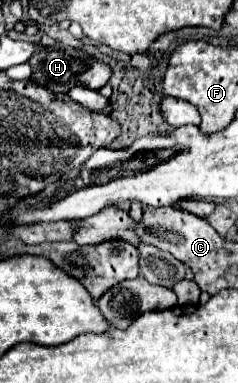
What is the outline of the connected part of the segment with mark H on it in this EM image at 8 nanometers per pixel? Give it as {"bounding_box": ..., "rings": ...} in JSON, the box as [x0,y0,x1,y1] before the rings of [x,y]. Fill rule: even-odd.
{"bounding_box":[27,46,111,92],"rings":[[[45,46],[39,48],[27,62],[31,66],[31,76],[29,82],[39,84],[47,88],[49,92],[67,92],[73,86],[85,86],[91,90],[99,90],[105,86],[111,78],[111,68],[91,56],[87,56],[85,50],[73,48],[73,46]]]}

